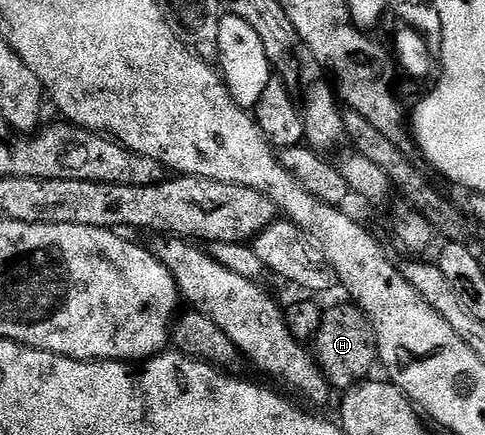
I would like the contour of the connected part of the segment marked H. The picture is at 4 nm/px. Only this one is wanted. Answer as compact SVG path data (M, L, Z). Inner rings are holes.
M346 304L323 313L323 321L313 340L315 362L335 391L346 391L368 380L379 361L379 346L375 344L375 328L371 326L371 320L358 305Z

